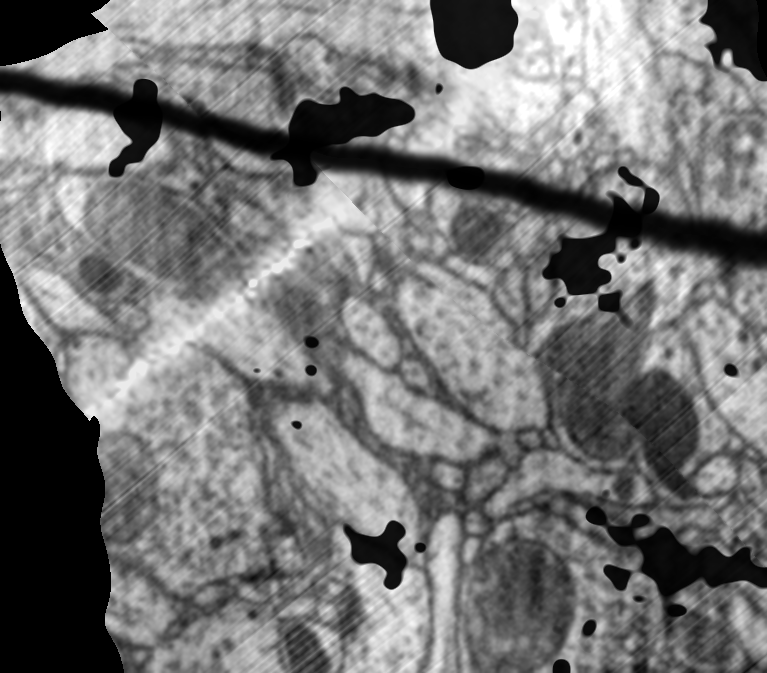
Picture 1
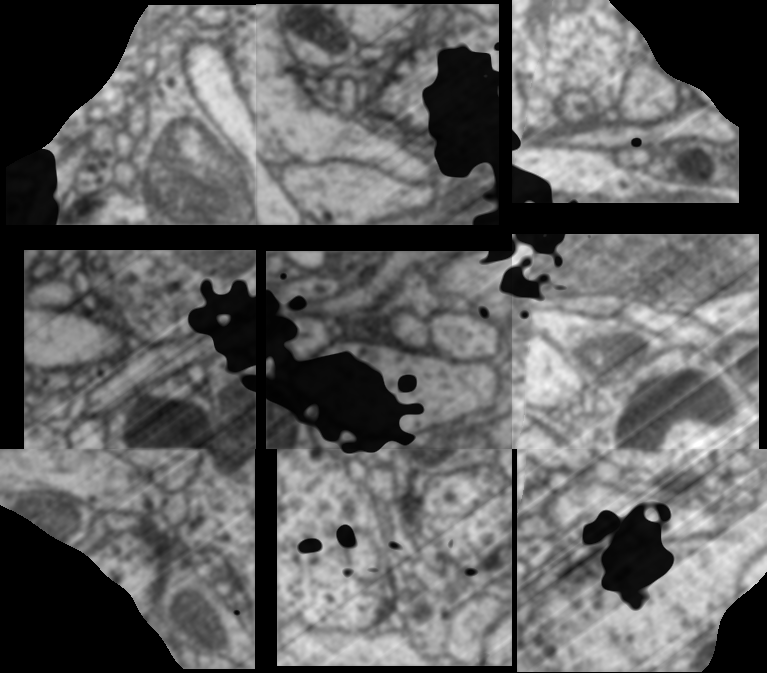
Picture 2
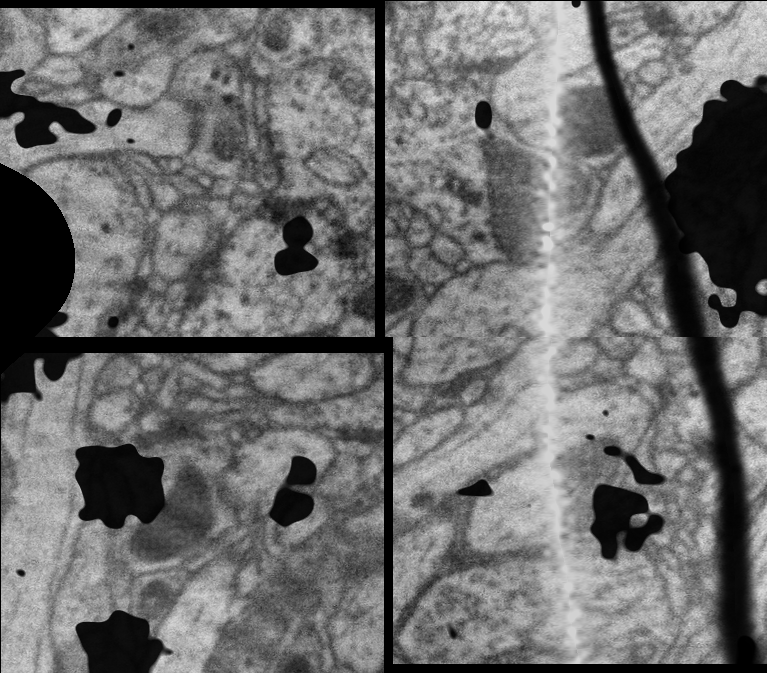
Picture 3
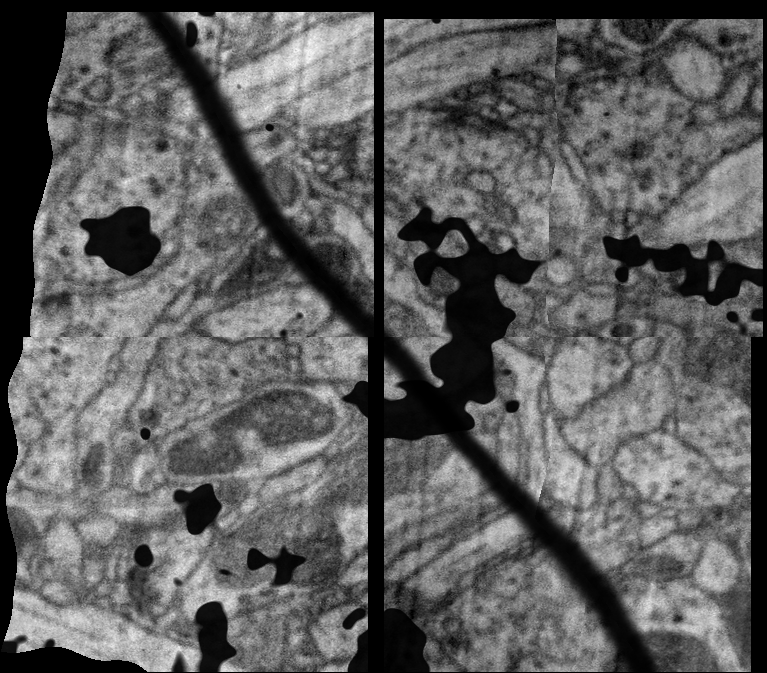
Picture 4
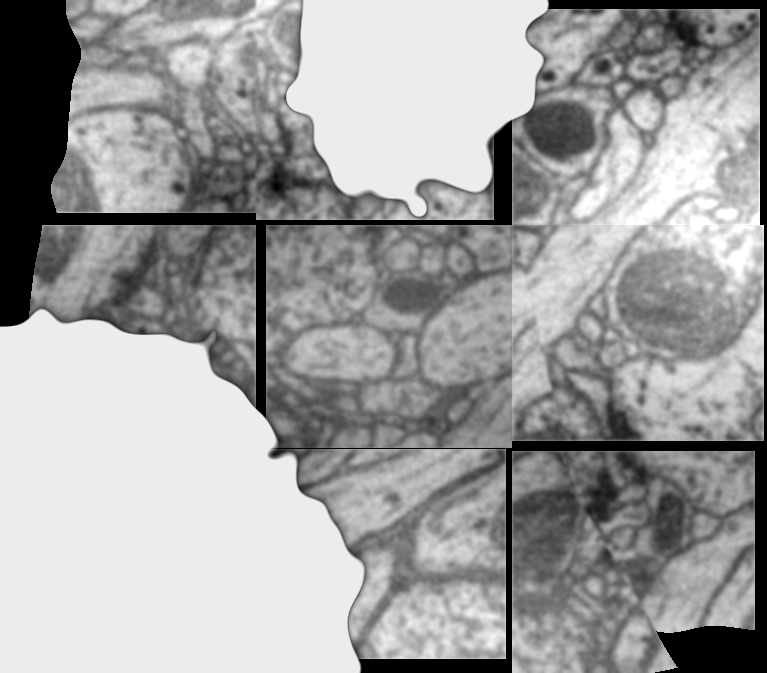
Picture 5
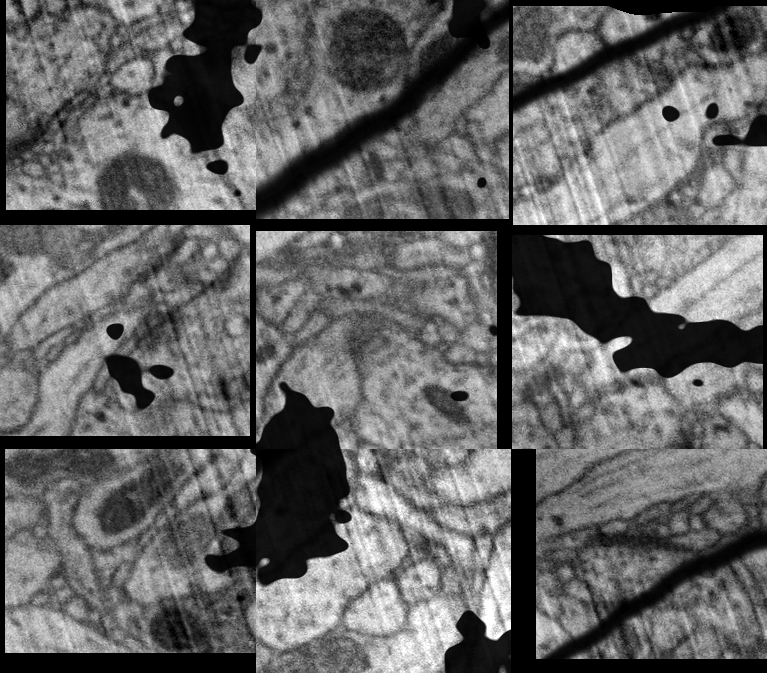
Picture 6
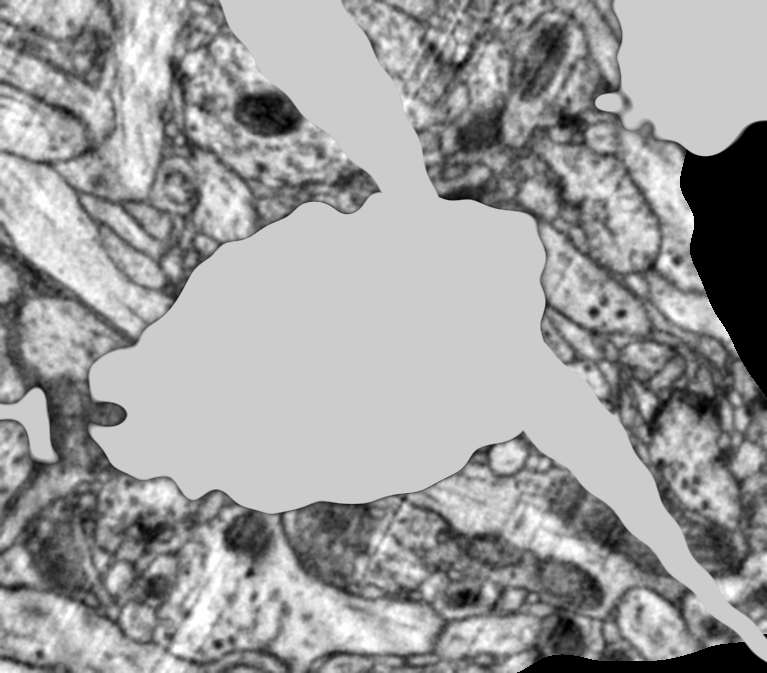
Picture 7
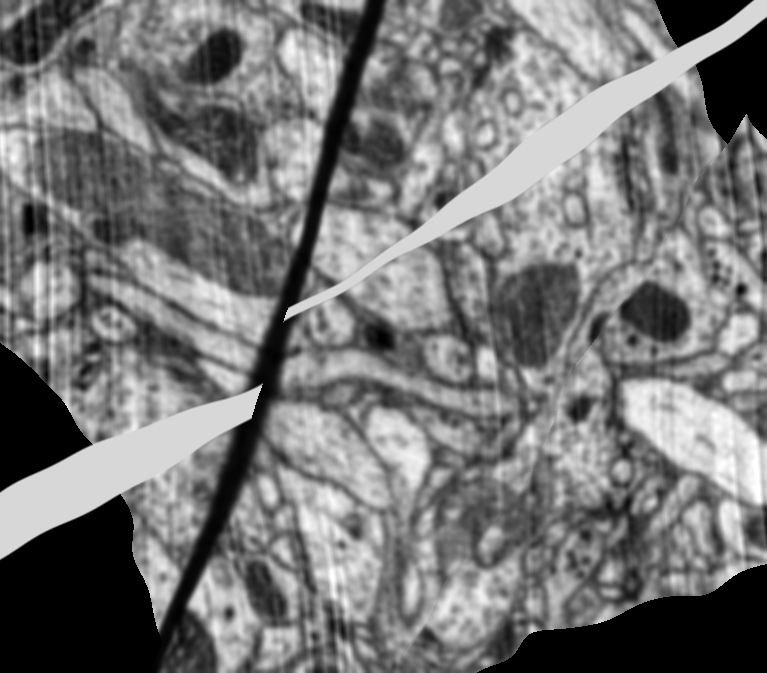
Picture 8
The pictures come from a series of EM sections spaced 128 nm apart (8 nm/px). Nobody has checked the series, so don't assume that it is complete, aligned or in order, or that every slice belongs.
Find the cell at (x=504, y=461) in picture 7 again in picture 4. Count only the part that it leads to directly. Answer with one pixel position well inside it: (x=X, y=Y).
(x=694, y=68)

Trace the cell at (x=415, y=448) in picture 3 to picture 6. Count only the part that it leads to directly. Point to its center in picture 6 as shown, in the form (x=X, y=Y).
(x=384, y=611)

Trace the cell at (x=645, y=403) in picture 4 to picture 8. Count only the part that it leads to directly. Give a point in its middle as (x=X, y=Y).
(x=321, y=446)

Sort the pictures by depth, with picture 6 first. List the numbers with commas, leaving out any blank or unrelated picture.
6, 4, 8, 2, 1, 3, 5, 7

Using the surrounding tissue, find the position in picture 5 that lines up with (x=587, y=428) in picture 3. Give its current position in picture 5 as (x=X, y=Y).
(x=550, y=480)

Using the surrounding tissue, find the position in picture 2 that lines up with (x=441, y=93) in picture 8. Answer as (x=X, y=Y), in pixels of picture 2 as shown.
(x=403, y=526)

